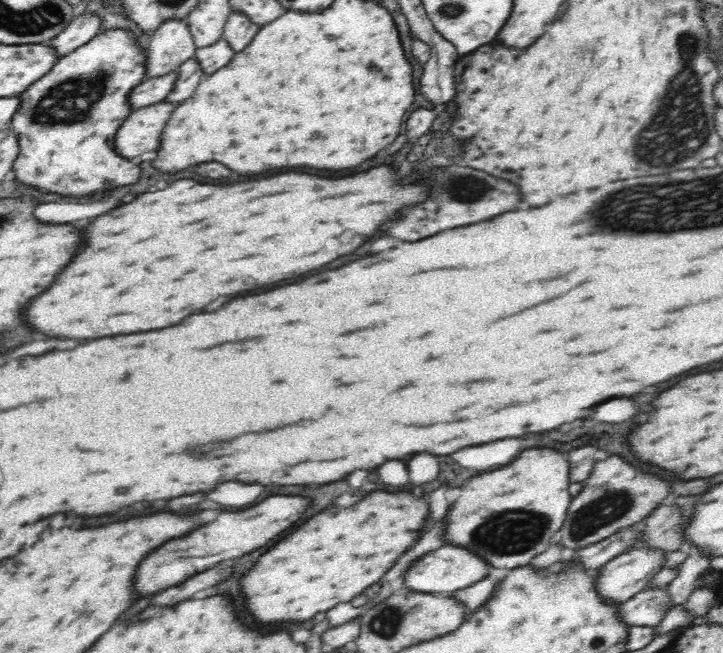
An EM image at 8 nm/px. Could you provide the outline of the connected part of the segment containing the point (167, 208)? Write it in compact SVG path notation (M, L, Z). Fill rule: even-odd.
M388 166L344 178L286 172L230 186L176 180L166 190L140 194L134 202L92 220L90 224L94 224L94 228L90 228L90 232L94 232L94 240L90 240L90 248L66 268L66 276L58 276L58 284L34 304L30 316L34 316L34 324L38 324L46 336L70 340L174 326L220 296L236 296L246 290L252 292L296 278L354 252L368 242L374 232L382 230L384 222L396 218L396 212L422 202L426 190L428 188L416 184L398 184L396 172Z

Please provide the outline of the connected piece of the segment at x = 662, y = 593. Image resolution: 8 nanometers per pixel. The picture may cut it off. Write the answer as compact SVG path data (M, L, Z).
M667 586L655 589L647 587L622 603L619 616L633 626L658 627L662 618L674 608L666 606L668 601Z

